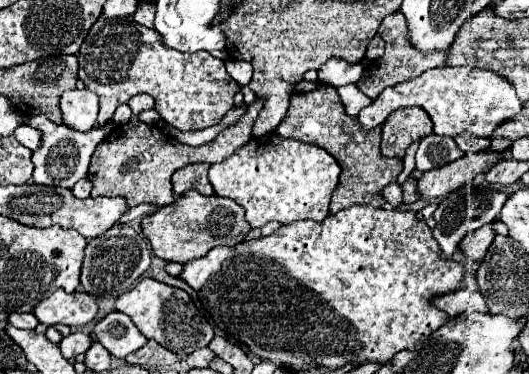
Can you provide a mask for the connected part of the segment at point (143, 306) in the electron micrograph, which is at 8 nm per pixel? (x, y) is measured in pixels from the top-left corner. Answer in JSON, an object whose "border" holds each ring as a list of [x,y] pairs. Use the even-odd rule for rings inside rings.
{"border":[[[142,279],[132,291],[122,293],[116,299],[116,311],[126,313],[146,339],[158,341],[162,347],[174,351],[180,357],[186,357],[196,349],[208,347],[214,337],[210,323],[206,321],[206,317],[198,315],[198,309],[194,307],[188,293],[154,279]]]}

